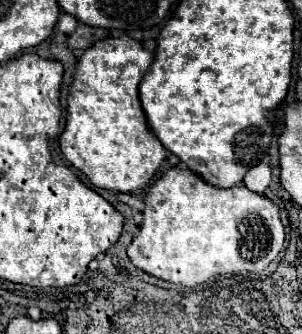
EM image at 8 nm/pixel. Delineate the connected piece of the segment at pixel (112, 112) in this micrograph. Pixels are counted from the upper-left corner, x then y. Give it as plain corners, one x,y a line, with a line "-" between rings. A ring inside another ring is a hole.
118,36
118,38
106,38
98,40
88,48
76,62
76,72
72,80
72,96
68,96
68,108
66,108
66,130
58,136
60,152
66,156
66,160
82,170
86,178
96,186
112,192
136,192
150,184
156,170
166,158
164,146
148,132
146,116
140,108
138,100
138,84
146,70
152,64
152,52
144,50
140,42
136,42
130,36

